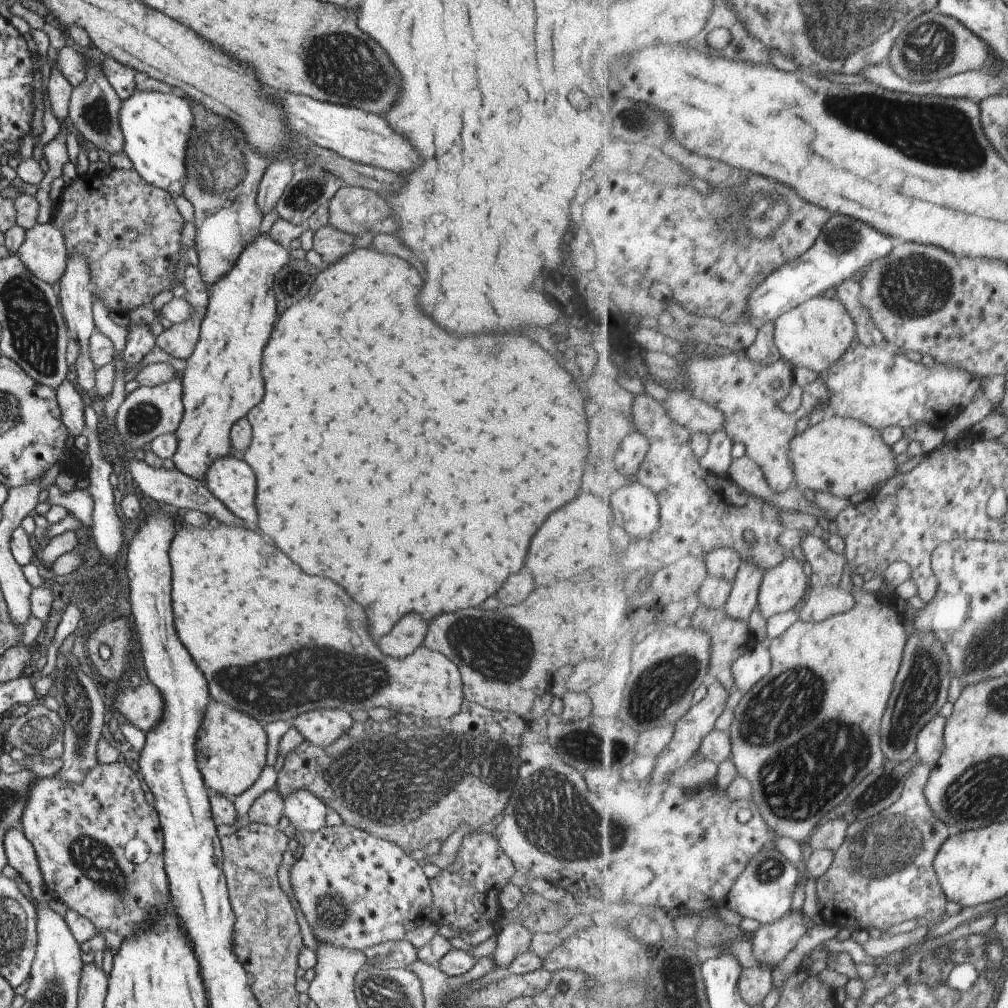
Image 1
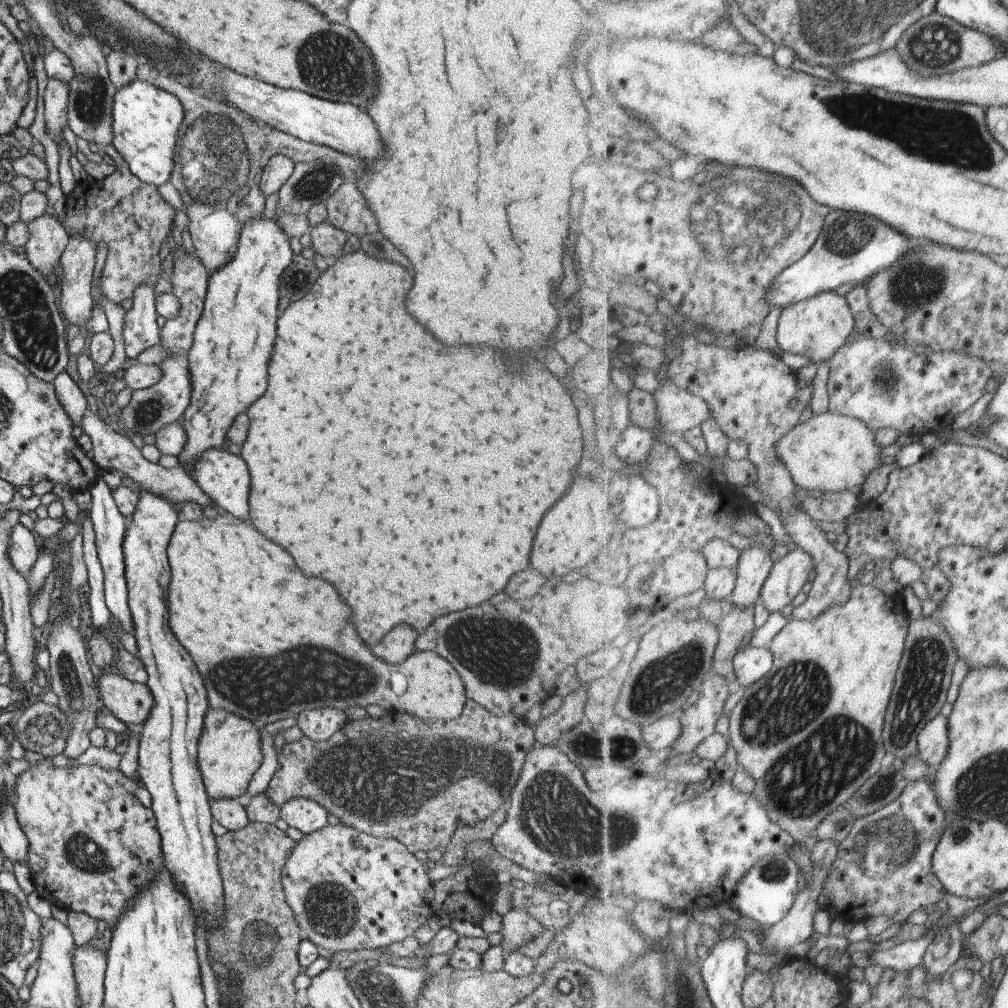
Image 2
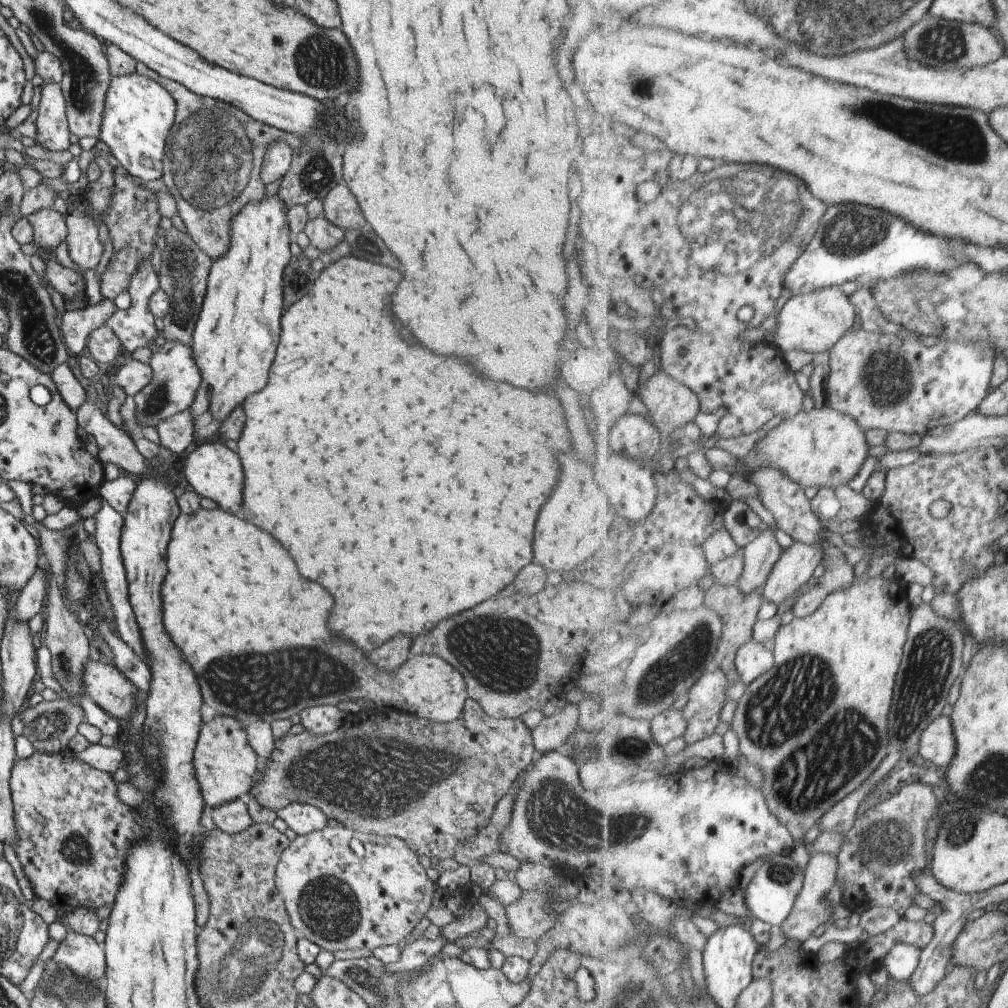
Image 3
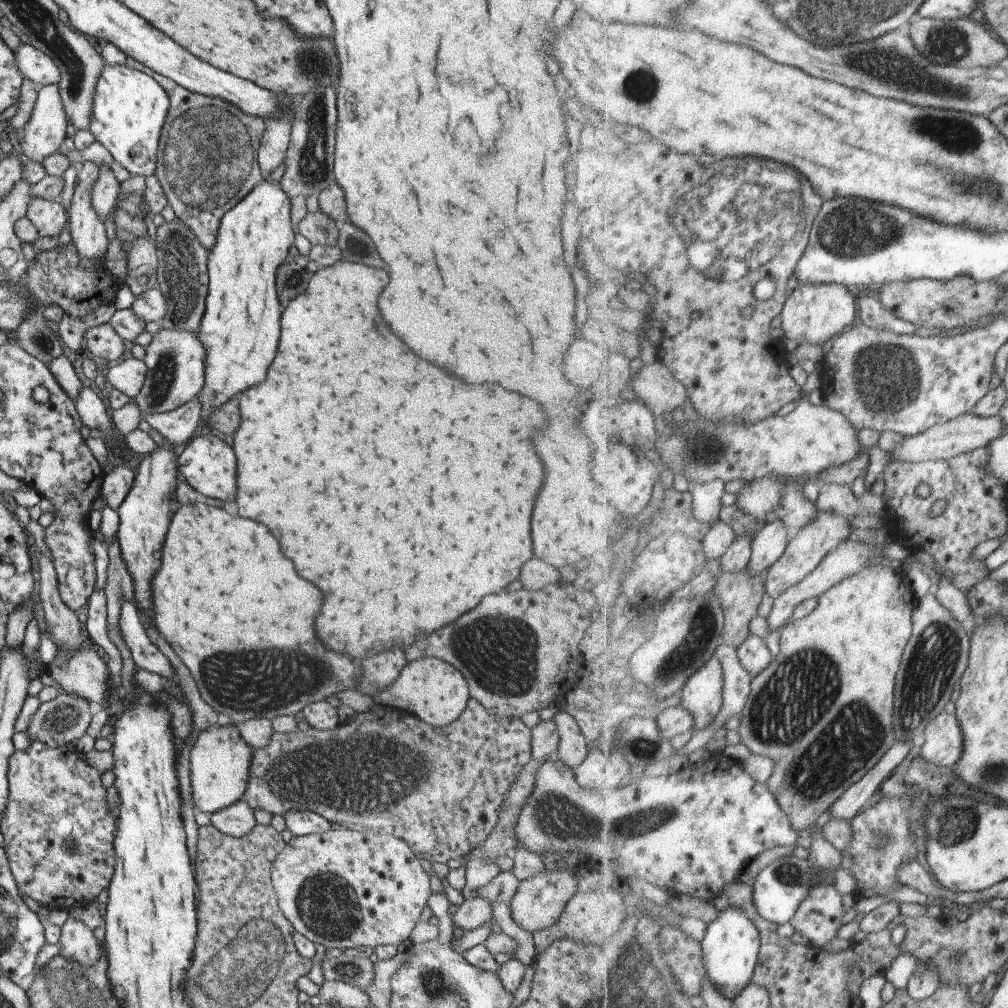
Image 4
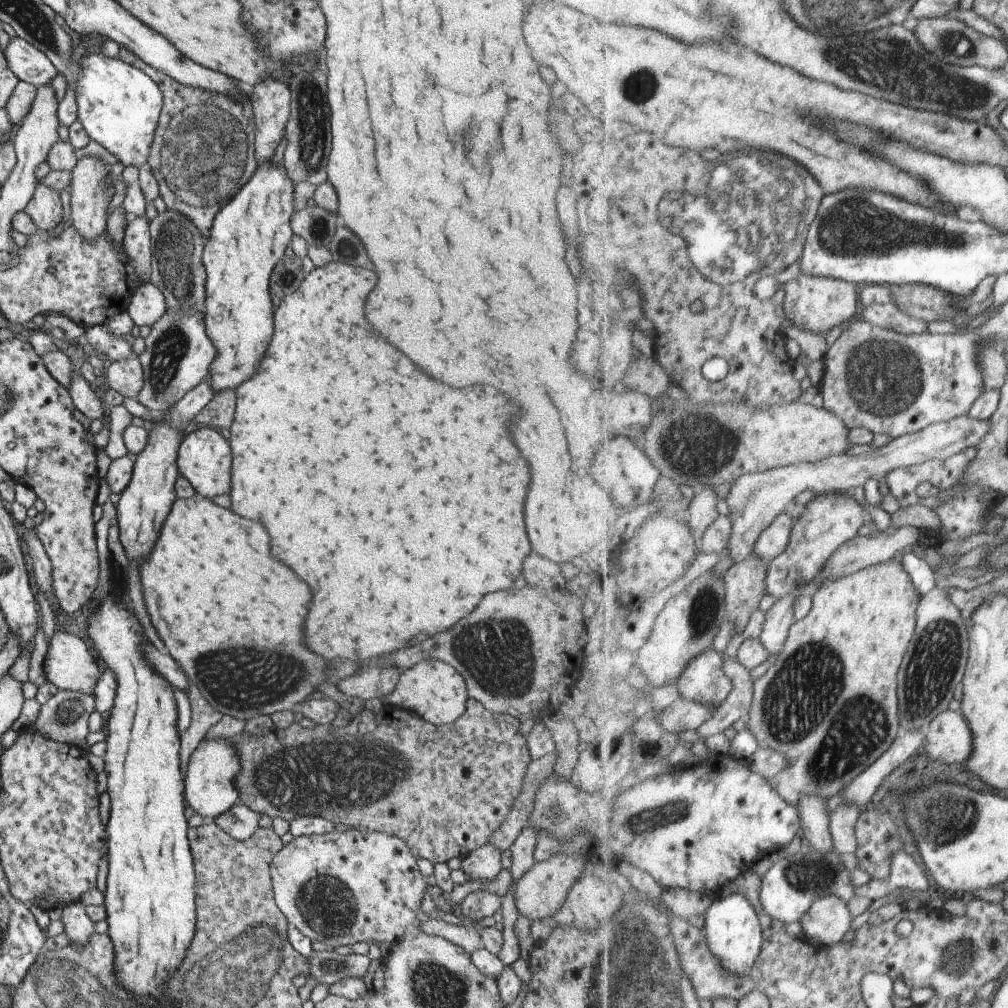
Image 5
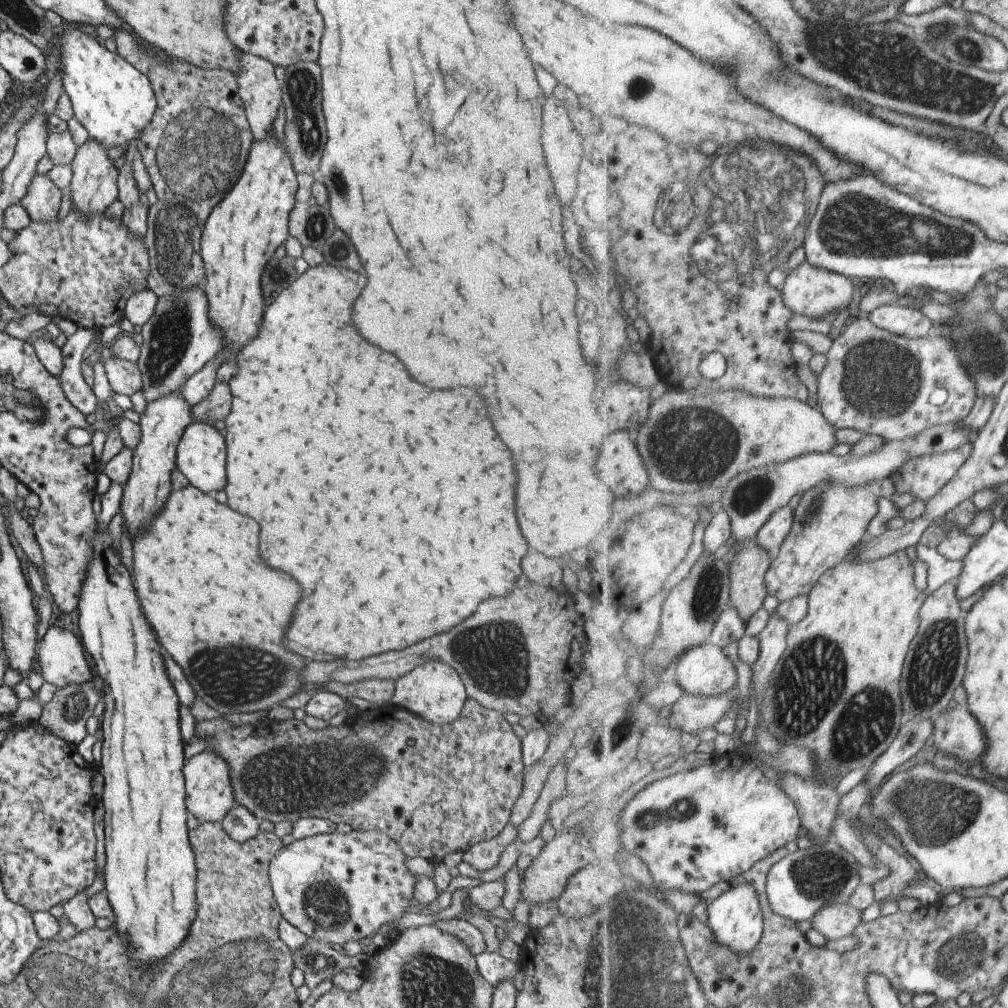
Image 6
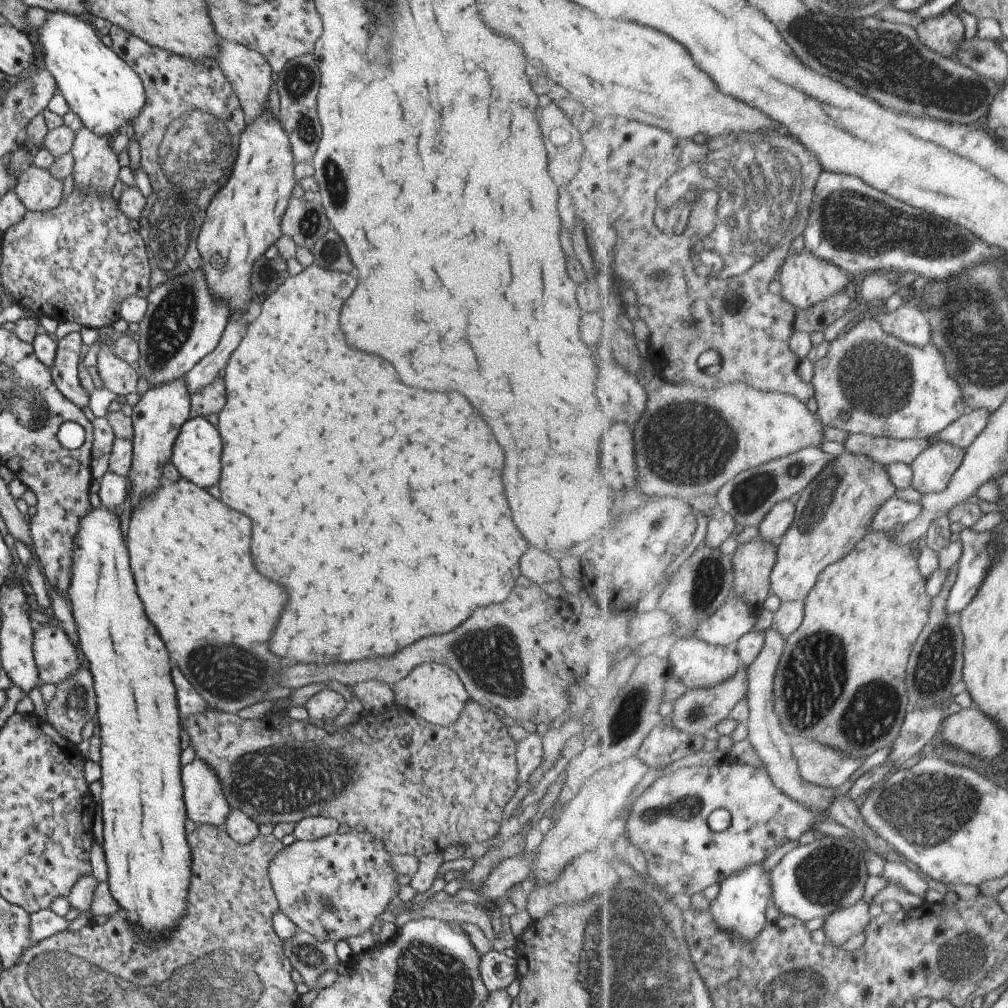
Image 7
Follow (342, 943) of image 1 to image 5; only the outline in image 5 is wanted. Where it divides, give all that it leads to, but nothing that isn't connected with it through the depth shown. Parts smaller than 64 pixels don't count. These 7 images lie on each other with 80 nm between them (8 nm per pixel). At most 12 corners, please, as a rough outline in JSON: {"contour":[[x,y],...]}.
{"contour":[[293,837],[268,870],[327,948],[411,933],[428,887],[403,840]]}

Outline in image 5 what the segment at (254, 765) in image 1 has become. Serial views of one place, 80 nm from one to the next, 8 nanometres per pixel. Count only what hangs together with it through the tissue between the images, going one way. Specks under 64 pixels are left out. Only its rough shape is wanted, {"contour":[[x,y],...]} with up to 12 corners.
{"contour":[[203,738],[183,775],[205,821],[239,801],[233,739]]}

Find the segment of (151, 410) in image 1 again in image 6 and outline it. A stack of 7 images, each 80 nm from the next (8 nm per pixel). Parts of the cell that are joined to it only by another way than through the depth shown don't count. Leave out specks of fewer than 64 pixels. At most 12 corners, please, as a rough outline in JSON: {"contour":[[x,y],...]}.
{"contour":[[199,287],[158,298],[135,363],[147,403],[222,348]]}

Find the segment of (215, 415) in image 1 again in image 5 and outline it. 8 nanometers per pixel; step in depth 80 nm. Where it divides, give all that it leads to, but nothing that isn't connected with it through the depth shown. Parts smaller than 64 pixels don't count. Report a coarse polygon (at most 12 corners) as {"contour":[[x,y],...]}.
{"contour":[[272,162],[212,220],[204,331],[213,394],[249,380],[273,334],[269,276],[293,236]]}

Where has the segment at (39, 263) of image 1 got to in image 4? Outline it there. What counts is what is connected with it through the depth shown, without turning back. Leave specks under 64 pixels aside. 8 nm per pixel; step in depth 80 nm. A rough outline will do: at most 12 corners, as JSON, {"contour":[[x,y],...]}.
{"contour":[[35,197],[25,217],[39,237],[63,230],[66,212],[61,204]]}

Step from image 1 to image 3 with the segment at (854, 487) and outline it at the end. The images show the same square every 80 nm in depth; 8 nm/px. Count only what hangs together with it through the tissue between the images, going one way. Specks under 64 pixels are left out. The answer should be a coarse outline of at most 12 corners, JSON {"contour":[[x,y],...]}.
{"contour":[[829,406],[771,429],[738,462],[771,465],[803,488],[843,487],[870,444]]}

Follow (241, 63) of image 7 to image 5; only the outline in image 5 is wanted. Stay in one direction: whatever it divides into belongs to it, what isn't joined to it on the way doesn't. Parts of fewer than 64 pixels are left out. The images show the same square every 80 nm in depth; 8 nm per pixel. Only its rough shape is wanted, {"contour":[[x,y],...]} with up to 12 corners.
{"contour":[[265,79],[250,86],[254,158],[269,163],[286,132],[290,90]]}

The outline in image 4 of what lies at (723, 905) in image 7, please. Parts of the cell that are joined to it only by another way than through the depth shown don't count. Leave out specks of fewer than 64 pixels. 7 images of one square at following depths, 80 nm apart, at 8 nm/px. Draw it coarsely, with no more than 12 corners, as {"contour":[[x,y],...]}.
{"contour":[[743,909],[718,911],[703,944],[730,1001],[753,982],[762,938]]}

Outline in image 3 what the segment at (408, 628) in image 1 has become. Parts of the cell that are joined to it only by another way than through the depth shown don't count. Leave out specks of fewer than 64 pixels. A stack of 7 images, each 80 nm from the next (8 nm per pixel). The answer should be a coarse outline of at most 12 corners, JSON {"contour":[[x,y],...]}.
{"contour":[[397,634],[367,658],[393,671],[410,656],[412,640]]}

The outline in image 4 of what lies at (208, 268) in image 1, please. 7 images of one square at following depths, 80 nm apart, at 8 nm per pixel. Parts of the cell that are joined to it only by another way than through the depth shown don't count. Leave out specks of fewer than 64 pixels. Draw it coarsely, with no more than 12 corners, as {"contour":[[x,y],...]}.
{"contour":[[131,57],[169,106],[154,175],[209,251],[263,180],[266,124]]}

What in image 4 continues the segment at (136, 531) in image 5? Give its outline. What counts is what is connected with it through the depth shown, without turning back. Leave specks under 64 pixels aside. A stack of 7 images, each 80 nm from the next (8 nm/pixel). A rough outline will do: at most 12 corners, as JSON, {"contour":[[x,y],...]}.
{"contour":[[163,442],[134,461],[116,510],[132,602],[151,614],[149,580],[176,499],[176,456]]}

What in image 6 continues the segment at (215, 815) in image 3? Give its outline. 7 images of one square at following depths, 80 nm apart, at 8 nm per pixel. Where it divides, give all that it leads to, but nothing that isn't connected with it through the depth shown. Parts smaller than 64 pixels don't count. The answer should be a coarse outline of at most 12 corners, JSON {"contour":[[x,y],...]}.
{"contour":[[234,803],[219,822],[238,843],[255,836],[259,820]]}

